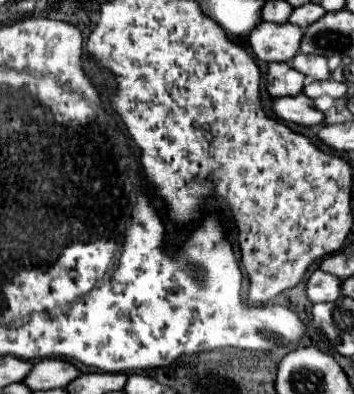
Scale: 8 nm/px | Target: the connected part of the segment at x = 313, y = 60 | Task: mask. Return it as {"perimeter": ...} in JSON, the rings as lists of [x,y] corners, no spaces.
{"perimeter":[[[298,53],[292,59],[292,67],[302,71],[308,79],[328,79],[330,69],[328,69],[328,59],[324,55],[306,55]]]}

